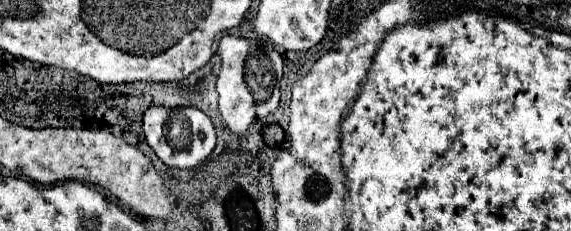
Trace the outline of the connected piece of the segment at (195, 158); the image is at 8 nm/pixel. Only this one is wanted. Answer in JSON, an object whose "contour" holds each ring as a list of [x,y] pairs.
{"contour":[[[151,106],[143,116],[143,134],[157,158],[169,168],[195,168],[215,148],[215,128],[207,114],[197,108],[167,108]]]}

